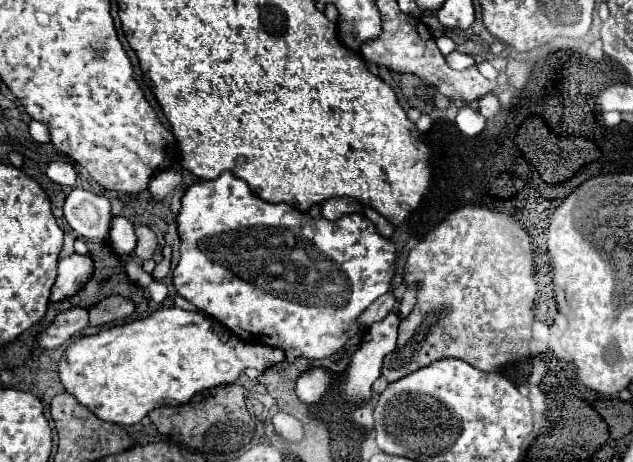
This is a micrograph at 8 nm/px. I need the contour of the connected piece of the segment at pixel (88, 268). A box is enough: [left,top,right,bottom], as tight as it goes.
[50,255,94,302]

